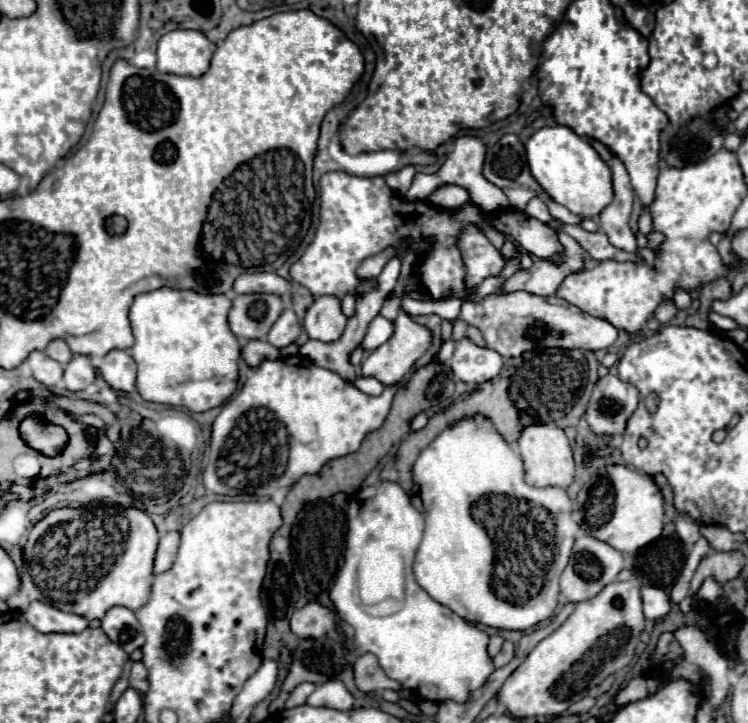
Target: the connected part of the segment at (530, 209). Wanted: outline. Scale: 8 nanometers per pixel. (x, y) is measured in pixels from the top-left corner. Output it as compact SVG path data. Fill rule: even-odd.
M532 198L532 200L528 202L528 206L526 206L526 212L528 212L532 218L540 220L540 222L548 222L548 220L552 218L550 212L548 212L548 208L546 208L546 204L544 204L540 198Z

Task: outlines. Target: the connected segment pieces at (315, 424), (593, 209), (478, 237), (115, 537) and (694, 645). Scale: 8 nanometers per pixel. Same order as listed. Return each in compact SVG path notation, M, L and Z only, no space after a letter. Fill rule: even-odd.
M300 354L262 362L256 370L252 370L252 376L248 376L242 390L222 406L218 418L212 424L210 458L204 470L206 490L224 496L238 496L246 494L248 490L254 490L254 496L268 498L280 488L294 486L304 474L318 474L328 460L356 452L362 440L384 424L398 388L400 384L390 384L384 388L380 396L368 396L354 384L348 384L344 378L338 378L338 374L334 374L332 370L322 370L320 366L314 366L310 358L302 358ZM268 442L270 442L270 480L268 480ZM276 458L278 460L286 458L286 466L278 468Z
M544 126L532 134L526 142L528 166L536 182L546 190L546 194L558 204L566 206L572 214L582 218L596 218L612 200L614 186L610 166L600 158L600 154L578 134L566 126Z
M476 224L464 226L458 232L456 246L466 266L466 288L476 288L488 276L500 276L504 268L504 258Z
M96 506L52 510L30 532L24 548L22 586L8 604L22 612L30 602L40 600L62 612L72 612L88 620L102 620L106 610L114 606L138 610L150 596L150 584L154 578L152 564L154 574L166 572L174 564L178 544L178 532L164 534L158 544L154 522L138 508Z
M684 626L674 632L676 640L684 648L684 658L696 662L712 680L712 694L708 696L712 706L722 706L730 688L730 668L728 656L720 652L714 638L704 634L696 626Z

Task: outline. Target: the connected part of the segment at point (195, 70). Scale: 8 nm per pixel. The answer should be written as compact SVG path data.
M172 30L158 42L156 68L168 74L202 76L210 68L216 44L198 30Z

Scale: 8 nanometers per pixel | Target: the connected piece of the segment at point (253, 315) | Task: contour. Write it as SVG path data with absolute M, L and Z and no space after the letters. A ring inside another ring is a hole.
M244 294L232 300L230 330L248 340L264 340L270 326L284 310L284 300L274 294Z

